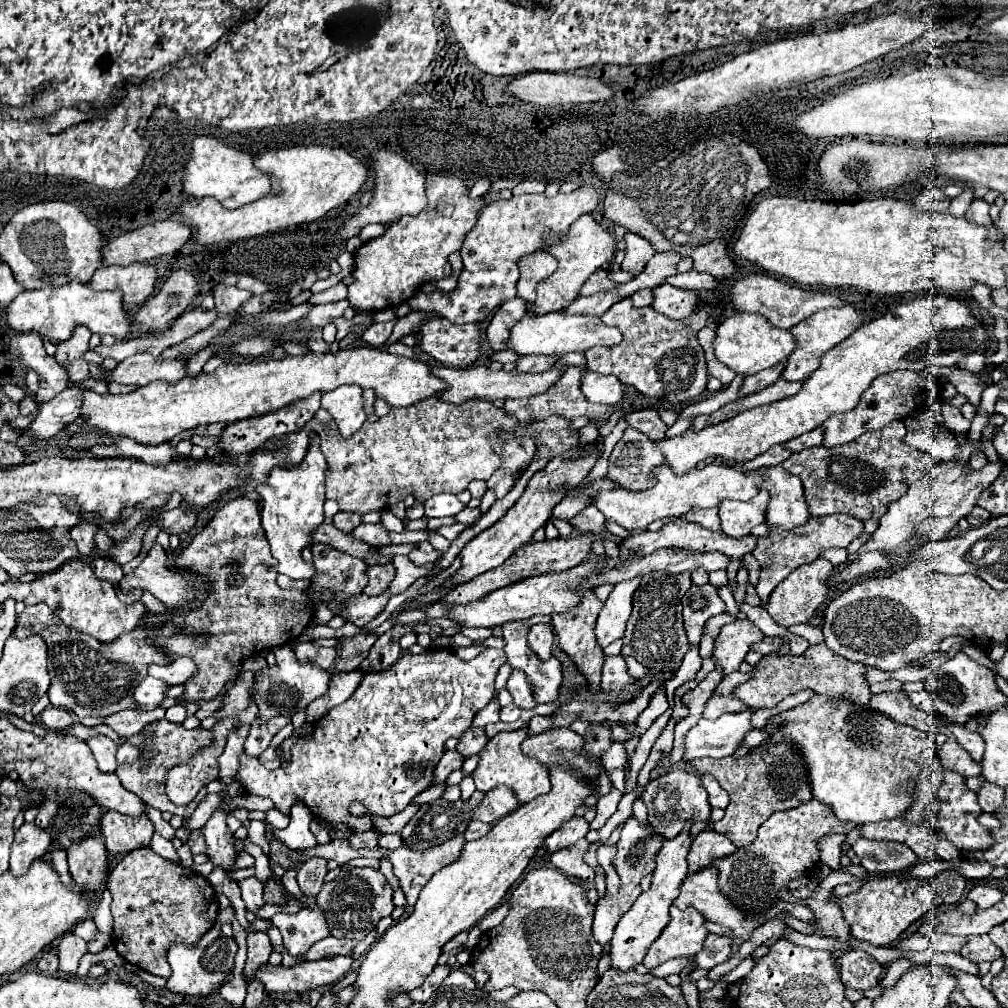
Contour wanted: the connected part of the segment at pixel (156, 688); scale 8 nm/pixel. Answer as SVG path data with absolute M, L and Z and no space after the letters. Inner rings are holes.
M148 677L140 683L140 687L136 687L134 691L134 699L140 703L140 705L160 705L164 699L166 699L166 689L170 685L164 683L162 679L154 679L154 677Z

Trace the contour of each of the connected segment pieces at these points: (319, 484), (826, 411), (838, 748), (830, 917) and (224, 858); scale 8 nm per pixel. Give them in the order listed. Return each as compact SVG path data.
M316 435L310 441L310 449L304 461L292 469L272 469L268 483L258 485L250 483L260 495L260 515L266 539L270 543L272 555L278 561L278 573L292 579L314 579L316 569L302 559L302 551L312 545L312 533L324 523L324 477L326 477L326 459L318 447Z
M924 295L898 305L896 309L892 309L890 313L870 321L868 325L864 323L860 329L856 329L848 339L844 339L840 345L836 345L832 351L828 351L822 359L822 365L818 367L818 371L812 373L812 377L804 383L802 391L794 397L788 397L784 401L776 401L770 405L762 405L756 409L748 409L742 411L740 415L726 419L722 423L704 427L700 431L694 431L692 427L686 429L684 433L676 435L676 437L664 437L662 441L656 443L656 447L664 453L666 463L672 467L672 471L676 475L684 475L690 469L694 469L700 461L708 459L708 457L720 457L724 461L748 461L754 459L756 455L768 451L768 447L776 445L776 443L786 443L794 437L800 437L802 433L808 433L812 429L816 429L818 425L822 425L830 415L834 413L844 413L852 407L858 405L862 391L866 391L866 387L884 373L890 371L898 371L898 369L910 369L910 371L924 371L928 367L952 367L954 363L958 363L962 357L980 351L986 341L994 339L992 337L992 327L982 327L980 321L972 315L970 307L964 301L958 299L950 299L946 295Z
M814 695L804 705L798 705L794 709L788 709L772 717L768 731L770 731L770 737L768 737L768 743L764 745L774 745L780 739L788 739L788 743L794 743L796 747L800 747L808 765L814 797L826 805L832 805L840 821L852 821L856 825L896 819L898 815L904 815L912 807L912 791L914 791L912 779L922 775L922 771L938 755L934 737L930 737L928 733L908 725L900 725L872 711L866 705L856 707L856 703L832 703L826 695Z
M834 871L816 885L814 893L808 899L804 899L804 905L814 913L814 921L810 921L810 923L816 925L816 929L820 929L824 937L830 937L830 939L836 939L842 943L842 949L830 951L834 961L838 961L846 951L852 951L852 947L846 945L846 941L852 939L852 935L850 935L848 923L842 917L842 911L836 909L836 903L832 903L830 897L832 897L832 891L836 885L850 883L850 881L856 881L856 877L852 877L850 873L844 873L844 871Z
M216 811L202 829L206 839L206 855L214 867L220 867L230 875L234 871L234 861L238 857L238 849L234 847L234 837L226 827L226 813Z

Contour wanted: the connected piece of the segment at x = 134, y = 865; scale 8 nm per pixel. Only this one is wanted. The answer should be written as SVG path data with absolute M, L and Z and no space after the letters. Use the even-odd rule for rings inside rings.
M138 849L124 855L110 871L106 887L112 893L114 949L128 963L164 979L172 975L166 961L170 945L196 945L218 917L218 899L208 879L160 857L152 849Z

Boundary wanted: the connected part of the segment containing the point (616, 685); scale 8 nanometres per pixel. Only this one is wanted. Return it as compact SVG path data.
M606 657L602 667L602 691L606 693L622 693L630 685L634 685L636 679L628 675L624 657Z

